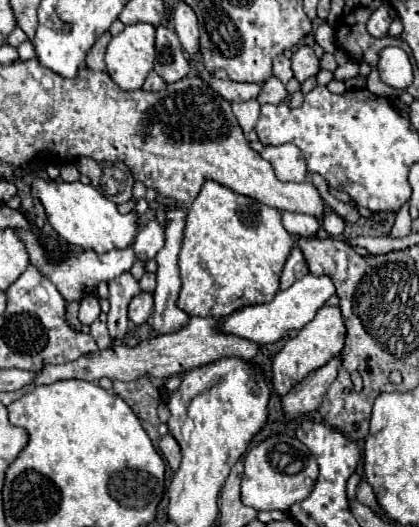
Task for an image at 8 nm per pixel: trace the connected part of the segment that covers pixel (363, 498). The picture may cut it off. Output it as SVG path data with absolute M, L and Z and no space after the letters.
M362 477L362 481L360 481L360 485L358 485L358 491L356 491L356 497L358 497L358 501L360 503L364 503L366 507L370 507L370 509L374 509L374 511L378 511L378 503L376 503L376 497L374 497L374 491L372 491L372 487L368 485L368 481Z

